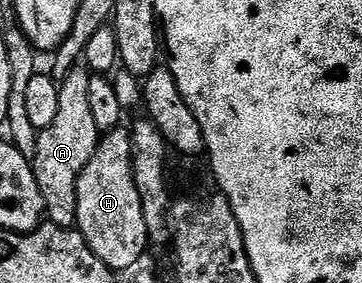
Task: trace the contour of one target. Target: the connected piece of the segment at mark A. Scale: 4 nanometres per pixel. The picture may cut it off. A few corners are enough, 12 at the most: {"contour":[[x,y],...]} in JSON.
{"contour":[[90,72],[59,80],[30,161],[47,222],[75,228],[78,177],[102,138]]}

